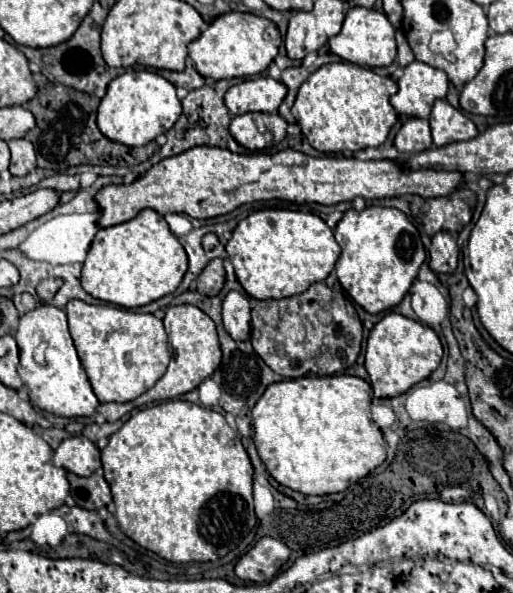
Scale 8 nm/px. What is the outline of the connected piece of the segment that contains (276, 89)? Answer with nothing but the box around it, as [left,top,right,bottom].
[226,77,286,115]

